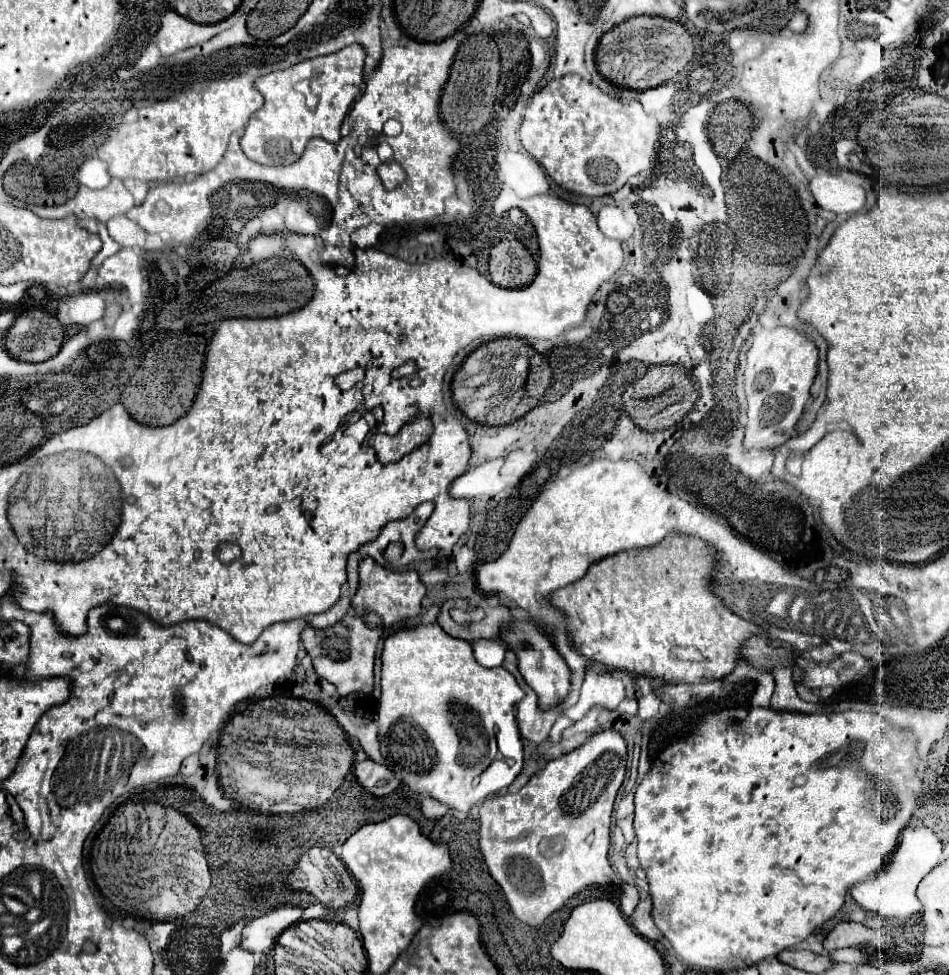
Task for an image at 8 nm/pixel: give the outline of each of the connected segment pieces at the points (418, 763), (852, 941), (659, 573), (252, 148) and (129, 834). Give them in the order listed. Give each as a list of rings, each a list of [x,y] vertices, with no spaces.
[[[431,623],[431,625],[417,625],[415,629],[403,629],[397,631],[395,635],[391,635],[385,641],[383,647],[383,679],[381,679],[381,707],[379,707],[379,741],[383,747],[383,755],[387,759],[387,767],[401,779],[401,783],[405,783],[413,793],[425,793],[441,803],[447,803],[451,809],[467,813],[477,799],[473,799],[473,791],[471,791],[471,803],[469,803],[469,777],[479,777],[487,765],[491,765],[491,761],[497,757],[497,725],[517,725],[515,721],[515,705],[517,701],[521,701],[525,697],[523,689],[517,685],[515,677],[505,671],[505,669],[487,669],[483,665],[479,665],[473,657],[473,649],[471,643],[463,641],[463,639],[455,639],[449,633],[445,633],[441,629],[441,625]]]
[[[839,923],[835,925],[835,929],[827,935],[825,939],[825,949],[827,951],[835,951],[835,949],[841,949],[841,947],[857,947],[857,945],[865,945],[869,943],[873,937],[873,931],[861,923]]]
[[[669,533],[661,543],[645,549],[629,549],[595,561],[579,581],[551,593],[551,605],[567,619],[567,631],[579,653],[609,671],[625,671],[629,675],[661,679],[667,685],[695,685],[703,681],[725,679],[737,659],[743,659],[743,645],[753,635],[765,635],[765,629],[735,615],[717,595],[713,577],[717,573],[717,549],[707,541]]]
[[[355,43],[333,55],[307,59],[289,69],[259,77],[255,87],[263,95],[265,105],[251,117],[241,137],[243,153],[255,163],[289,165],[295,163],[313,137],[337,143],[341,139],[341,123],[361,93],[363,61],[365,49]]]
[[[159,803],[117,807],[93,843],[91,873],[115,907],[149,921],[175,921],[193,913],[211,889],[211,871],[197,827],[177,809]]]

